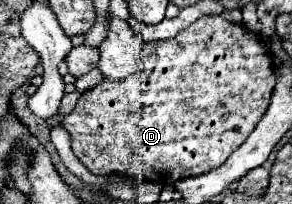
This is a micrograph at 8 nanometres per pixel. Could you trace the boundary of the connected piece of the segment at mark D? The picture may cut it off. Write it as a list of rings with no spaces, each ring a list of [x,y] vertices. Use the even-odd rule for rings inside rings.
[[[202,16],[200,20],[196,20],[196,24],[182,30],[178,36],[154,44],[154,48],[152,48],[152,70],[148,68],[148,70],[134,72],[132,76],[128,76],[124,80],[102,80],[98,86],[82,92],[76,108],[68,116],[64,116],[62,126],[70,134],[74,156],[92,174],[128,174],[128,176],[136,176],[138,180],[156,182],[160,186],[166,186],[166,184],[174,184],[178,180],[198,176],[202,172],[210,172],[212,168],[222,166],[226,162],[226,158],[250,136],[250,132],[256,128],[256,124],[264,116],[264,112],[268,108],[268,102],[270,102],[270,94],[274,90],[274,84],[276,84],[276,78],[274,78],[274,72],[272,72],[270,50],[258,40],[258,36],[254,32],[246,30],[242,24],[226,22],[220,16]]]

